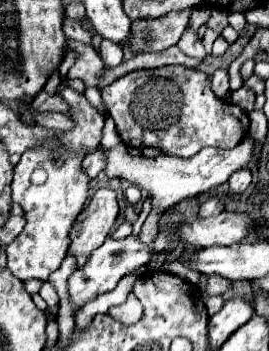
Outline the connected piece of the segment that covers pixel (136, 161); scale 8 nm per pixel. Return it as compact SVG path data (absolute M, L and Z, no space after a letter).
M245 138L243 142L239 142L235 148L231 150L221 150L221 148L205 148L199 150L195 156L191 158L177 158L177 156L157 156L157 158L145 158L145 156L129 156L127 154L127 146L121 142L119 146L107 150L107 176L109 178L125 178L133 184L137 184L139 188L145 188L151 196L153 196L153 210L149 212L143 230L141 230L141 240L145 240L149 244L149 250L153 251L151 240L157 234L157 220L159 216L173 208L177 202L193 198L197 194L209 192L221 184L225 184L229 180L229 176L241 168L249 166L253 154L253 138Z

